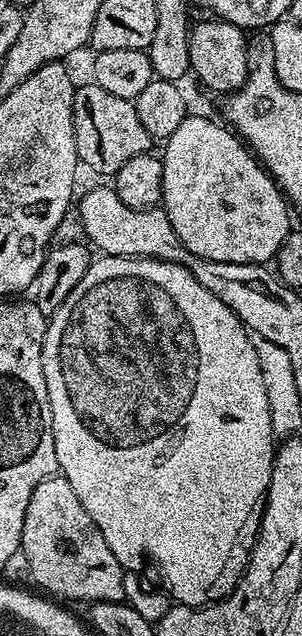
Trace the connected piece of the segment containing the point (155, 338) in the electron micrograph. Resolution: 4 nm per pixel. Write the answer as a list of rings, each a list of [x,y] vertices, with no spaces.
[[[100,256],[93,260],[86,276],[82,276],[82,280],[78,280],[78,284],[74,284],[74,292],[70,292],[70,296],[66,296],[66,300],[62,300],[60,307],[47,319],[47,324],[42,344],[42,372],[46,372],[46,392],[50,400],[52,435],[54,436],[56,464],[59,473],[68,481],[70,488],[74,488],[74,496],[78,496],[78,500],[82,500],[82,508],[86,508],[86,512],[90,512],[90,516],[94,520],[94,524],[98,524],[102,536],[106,536],[106,544],[110,544],[110,552],[114,552],[114,556],[120,561],[120,565],[124,567],[125,571],[143,571],[145,569],[144,561],[147,558],[153,558],[157,568],[160,569],[161,576],[164,577],[163,585],[179,605],[197,608],[207,605],[210,600],[208,593],[211,592],[212,585],[219,580],[220,573],[223,572],[224,565],[227,564],[228,557],[231,556],[232,549],[235,548],[236,541],[239,540],[240,533],[243,532],[244,525],[248,522],[248,517],[252,513],[254,513],[253,515],[257,513],[258,507],[268,493],[272,462],[276,458],[277,443],[274,441],[272,433],[270,404],[266,404],[266,384],[262,384],[262,368],[258,368],[258,352],[249,331],[240,323],[238,316],[234,316],[234,312],[230,312],[230,308],[226,308],[226,304],[222,304],[222,300],[218,300],[218,296],[206,292],[206,288],[202,288],[202,284],[198,284],[198,280],[194,280],[194,276],[186,268],[173,262],[163,262],[157,258],[123,258],[122,256]]]

